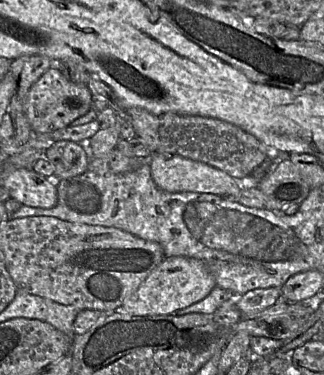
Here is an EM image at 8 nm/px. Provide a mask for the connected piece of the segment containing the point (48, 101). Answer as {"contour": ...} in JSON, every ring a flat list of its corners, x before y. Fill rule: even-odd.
{"contour":[[50,67,30,88,25,109,32,130,44,134,70,126,90,110,92,102,93,95,87,86,70,82,58,69]]}

